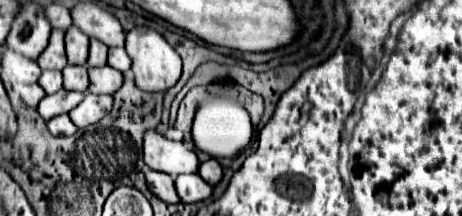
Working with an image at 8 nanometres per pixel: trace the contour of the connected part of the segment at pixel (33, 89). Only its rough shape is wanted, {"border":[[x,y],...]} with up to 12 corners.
{"border":[[39,84],[21,86],[23,102],[37,108],[45,96]]}

